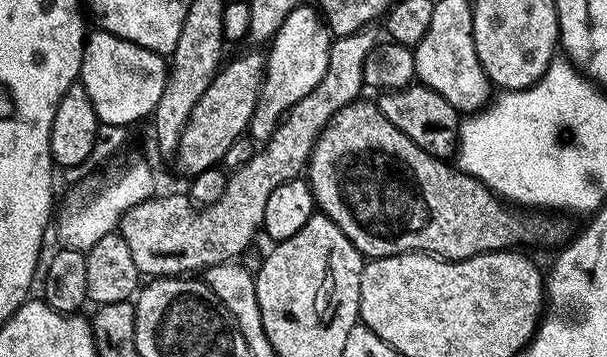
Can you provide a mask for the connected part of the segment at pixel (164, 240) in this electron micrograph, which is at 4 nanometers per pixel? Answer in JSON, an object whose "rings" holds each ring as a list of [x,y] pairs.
{"rings":[[[369,25],[349,35],[341,35],[333,38],[329,45],[329,61],[326,66],[326,73],[322,81],[315,85],[314,89],[302,97],[300,101],[289,108],[287,114],[280,119],[276,131],[271,139],[263,144],[255,152],[255,155],[248,163],[233,170],[228,175],[228,184],[218,201],[214,201],[208,207],[197,209],[187,194],[164,195],[147,199],[144,203],[134,205],[120,219],[118,234],[126,241],[134,256],[134,265],[138,265],[141,276],[144,277],[184,277],[189,273],[203,273],[209,267],[231,263],[239,260],[240,254],[252,243],[252,238],[261,234],[264,226],[264,214],[266,213],[266,201],[270,193],[278,189],[291,179],[301,178],[302,172],[308,166],[308,158],[316,139],[324,132],[325,125],[337,115],[346,105],[357,102],[361,98],[360,90],[365,90],[363,79],[363,65],[366,57],[378,44],[375,26]]]}

